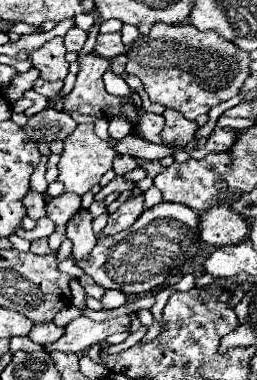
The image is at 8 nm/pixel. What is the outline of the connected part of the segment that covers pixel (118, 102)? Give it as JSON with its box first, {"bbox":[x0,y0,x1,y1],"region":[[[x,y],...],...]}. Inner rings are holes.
{"bbox":[64,53,142,137],"region":[[[94,53],[80,57],[80,69],[78,69],[76,85],[74,85],[74,89],[70,91],[70,95],[68,95],[66,101],[64,101],[64,111],[66,111],[66,113],[78,111],[78,113],[82,113],[82,115],[92,115],[92,117],[108,119],[108,121],[110,121],[112,117],[116,117],[116,115],[122,115],[124,119],[128,119],[128,121],[132,123],[132,131],[134,131],[138,137],[142,137],[142,135],[140,135],[140,129],[138,129],[138,119],[140,119],[140,115],[138,115],[138,111],[136,111],[132,99],[126,101],[124,97],[114,97],[114,95],[106,93],[104,81],[102,81],[102,75],[104,75],[106,67],[108,67],[108,61],[106,61],[106,59],[100,59],[100,57],[94,55]]]}

